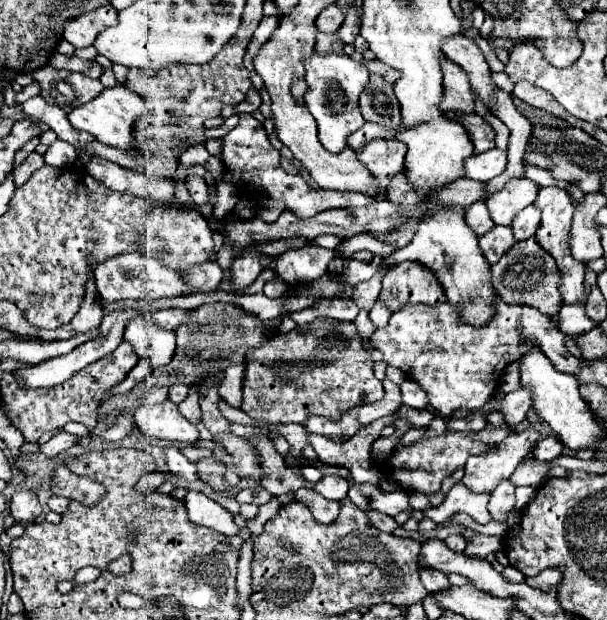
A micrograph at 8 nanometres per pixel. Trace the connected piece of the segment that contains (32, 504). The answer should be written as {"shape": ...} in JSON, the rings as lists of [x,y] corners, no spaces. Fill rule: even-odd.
{"shape":[[[18,490],[10,500],[10,514],[16,524],[34,522],[42,514],[36,490]]]}

